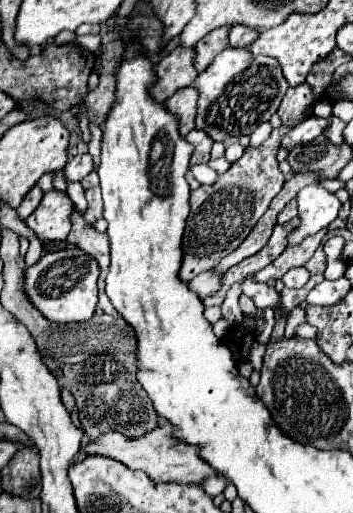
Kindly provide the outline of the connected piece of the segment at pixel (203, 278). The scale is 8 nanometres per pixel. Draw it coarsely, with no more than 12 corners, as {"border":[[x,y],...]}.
{"border":[[216,271],[200,273],[188,283],[200,299],[214,295],[224,281]]}

